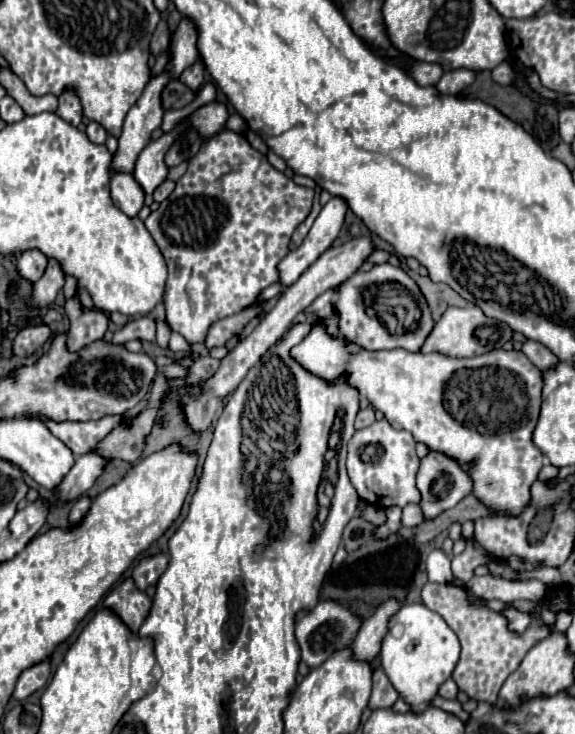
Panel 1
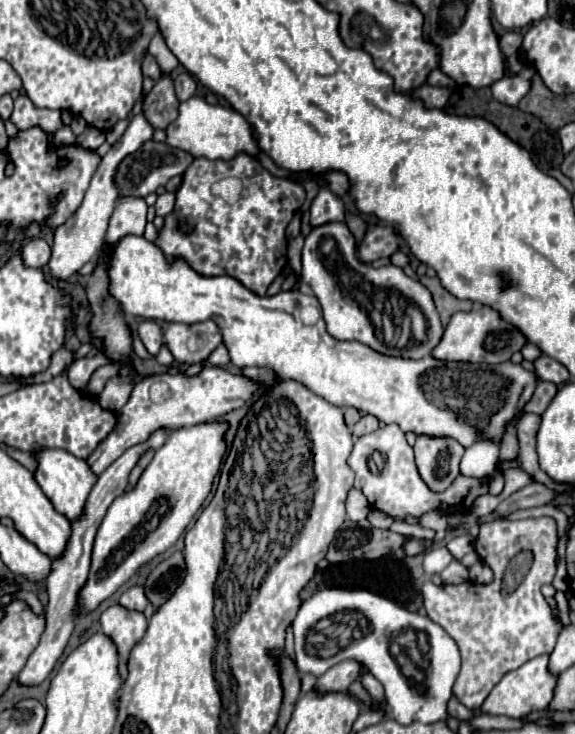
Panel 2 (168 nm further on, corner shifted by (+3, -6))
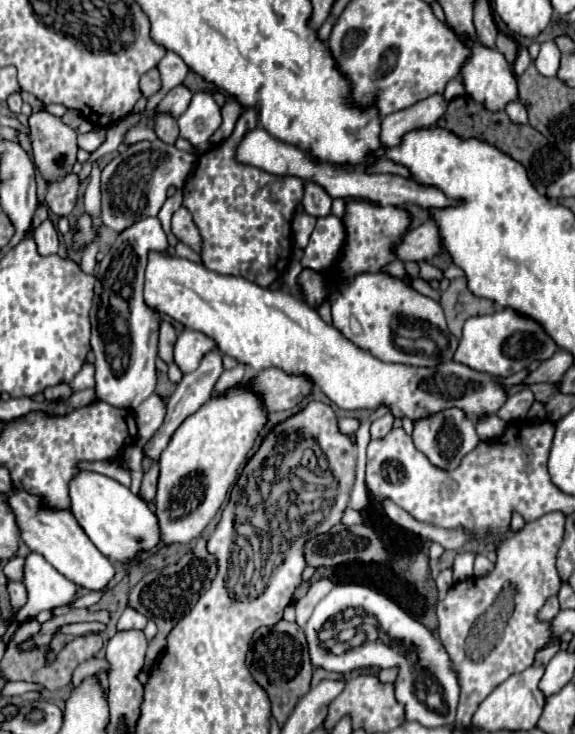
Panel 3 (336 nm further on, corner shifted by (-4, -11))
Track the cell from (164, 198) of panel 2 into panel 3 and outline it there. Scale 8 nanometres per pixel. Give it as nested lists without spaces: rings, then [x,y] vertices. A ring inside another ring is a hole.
[[[180,207],[172,215],[172,233],[186,245],[190,245],[196,253],[200,251],[200,233],[192,221],[192,215],[186,207]]]

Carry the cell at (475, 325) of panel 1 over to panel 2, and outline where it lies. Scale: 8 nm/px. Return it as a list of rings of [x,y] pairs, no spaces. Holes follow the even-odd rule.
[[[481,308],[471,312],[455,312],[445,328],[441,344],[433,350],[437,360],[461,360],[461,362],[485,362],[501,364],[507,362],[513,352],[519,352],[527,344],[527,338],[509,322],[505,322],[493,308]]]

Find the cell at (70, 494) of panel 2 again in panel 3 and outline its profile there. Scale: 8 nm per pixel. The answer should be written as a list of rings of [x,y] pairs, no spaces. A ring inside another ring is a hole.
[[[80,471],[70,479],[68,493],[70,511],[76,517],[78,525],[86,531],[98,551],[110,561],[128,565],[140,549],[154,547],[160,541],[156,515],[138,495],[134,495],[128,487],[120,485],[118,481],[94,471]]]

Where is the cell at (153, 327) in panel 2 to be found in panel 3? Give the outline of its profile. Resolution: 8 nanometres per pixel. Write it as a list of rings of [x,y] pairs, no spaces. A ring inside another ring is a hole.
[[[168,321],[160,323],[158,331],[158,357],[166,363],[172,363],[172,349],[176,343],[176,331]]]

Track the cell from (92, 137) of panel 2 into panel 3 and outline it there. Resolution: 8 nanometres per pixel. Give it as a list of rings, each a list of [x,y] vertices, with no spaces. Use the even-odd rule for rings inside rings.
[[[104,129],[78,135],[78,147],[80,147],[80,149],[86,149],[88,153],[94,153],[104,141],[106,141],[106,131],[104,131]]]

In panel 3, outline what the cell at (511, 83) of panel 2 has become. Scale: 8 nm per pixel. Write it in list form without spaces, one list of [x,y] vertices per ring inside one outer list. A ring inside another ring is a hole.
[[[516,99],[516,101],[510,101],[508,105],[506,105],[506,113],[508,113],[508,117],[514,121],[514,123],[528,123],[528,115],[526,115],[526,109],[524,109],[524,105]]]

